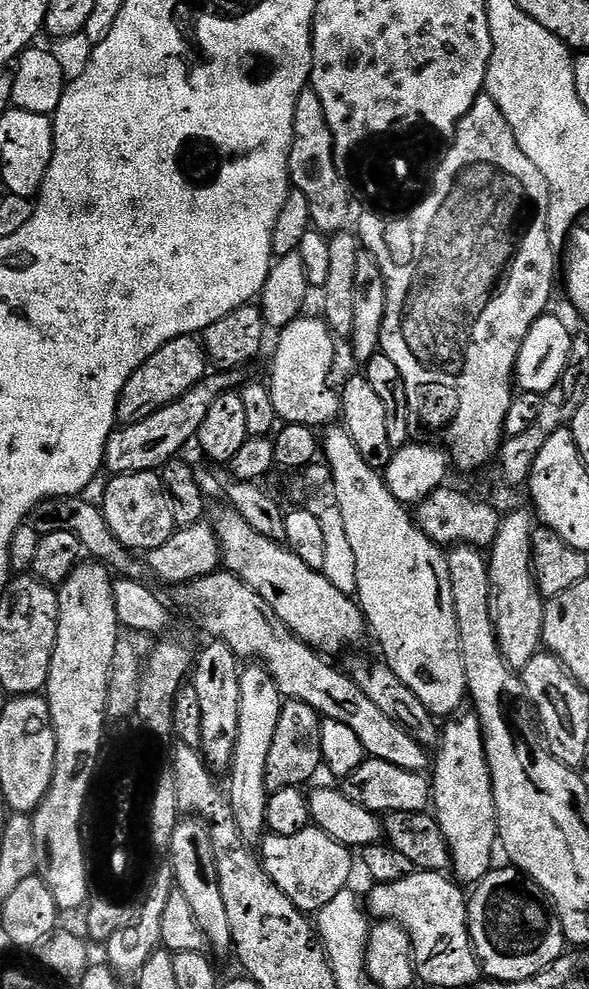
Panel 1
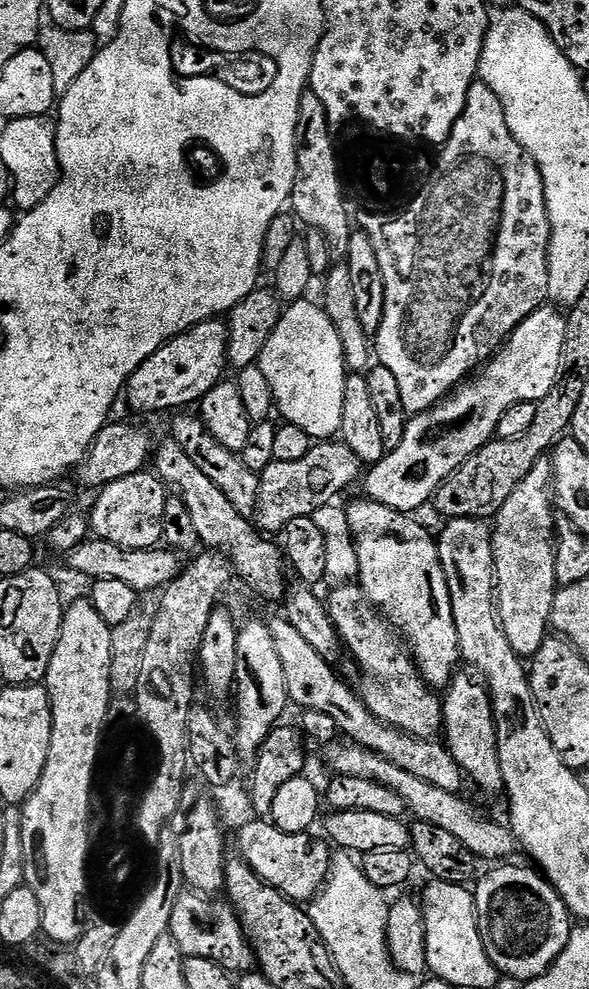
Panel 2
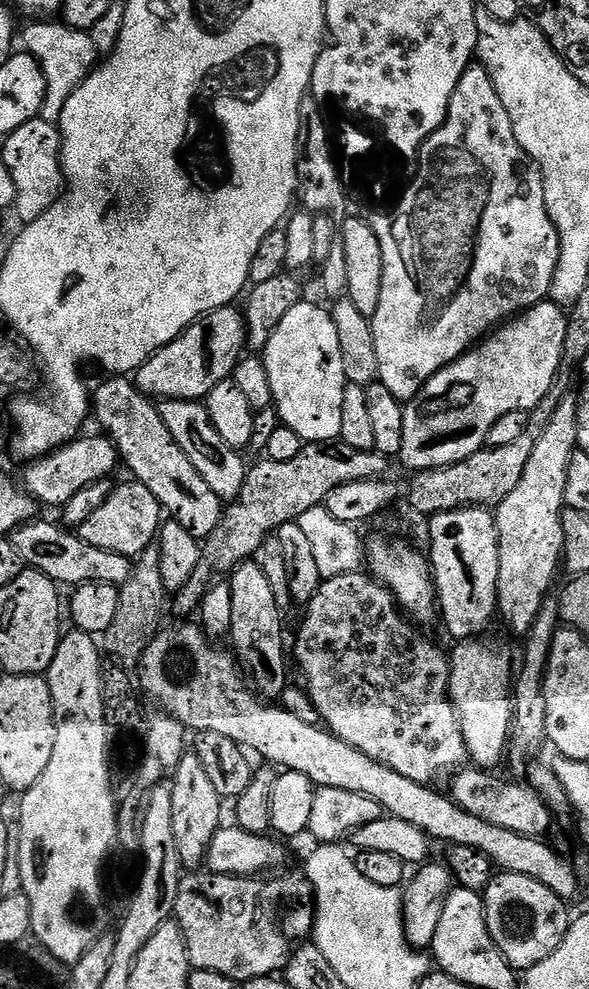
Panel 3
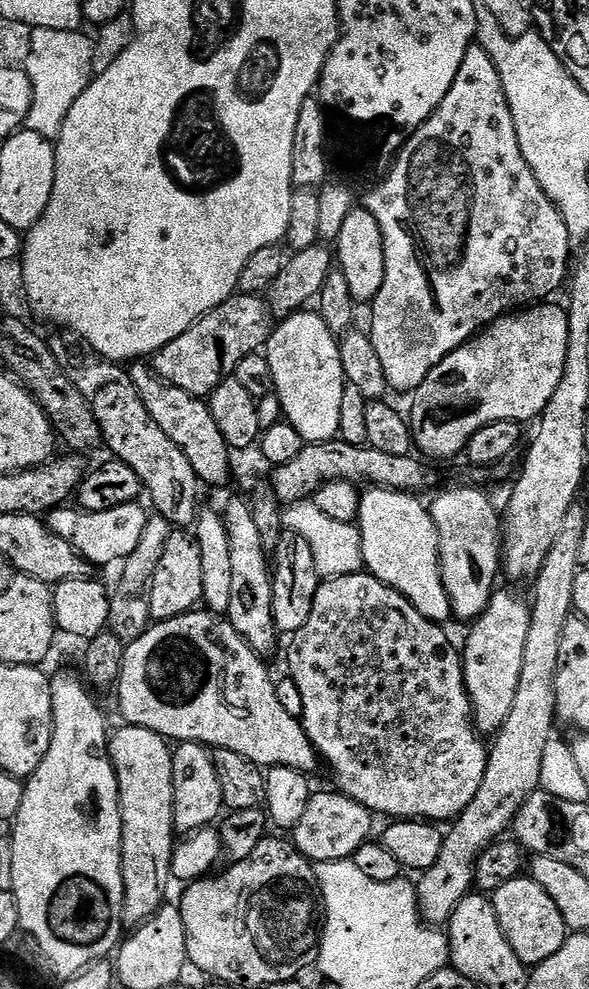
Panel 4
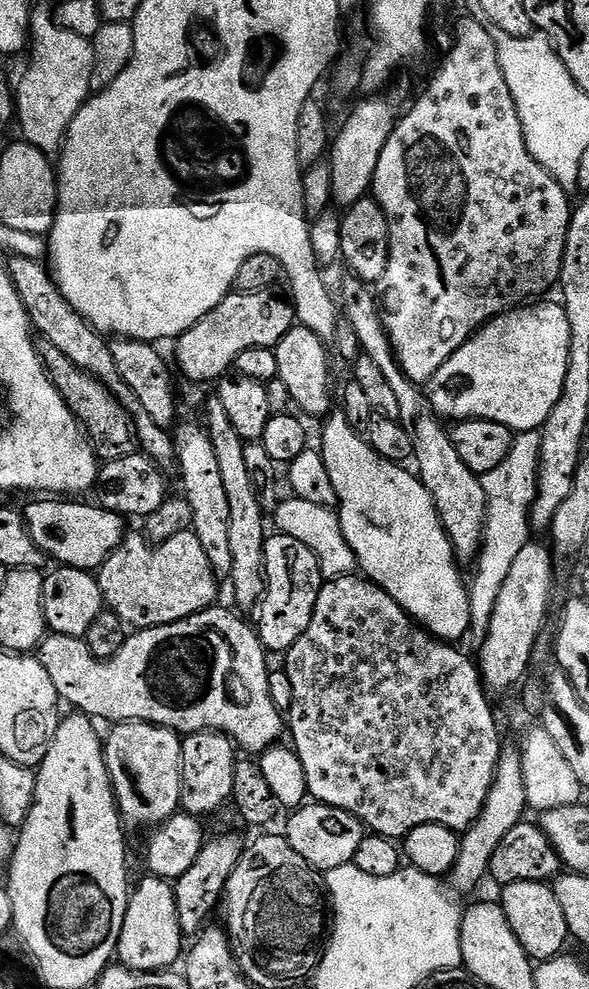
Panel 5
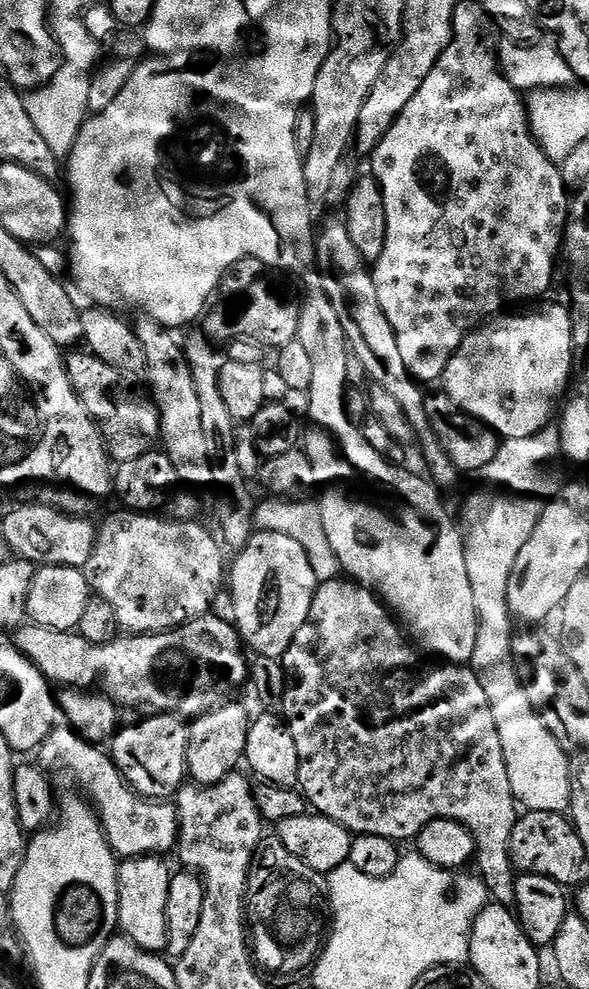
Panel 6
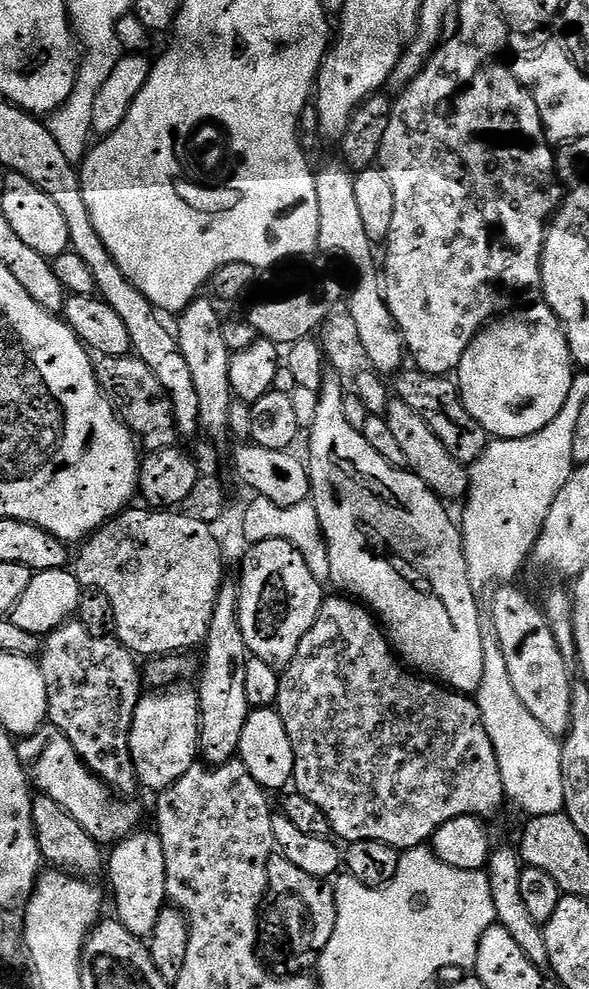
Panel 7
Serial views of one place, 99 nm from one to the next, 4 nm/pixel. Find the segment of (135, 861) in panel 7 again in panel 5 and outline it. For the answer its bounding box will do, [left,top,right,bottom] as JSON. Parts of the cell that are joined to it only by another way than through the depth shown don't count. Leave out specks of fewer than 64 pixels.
[115,874,186,972]

